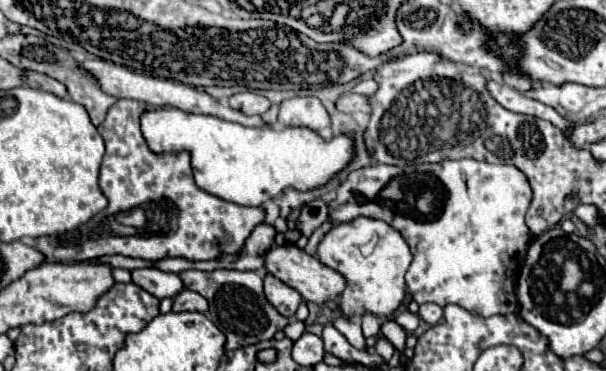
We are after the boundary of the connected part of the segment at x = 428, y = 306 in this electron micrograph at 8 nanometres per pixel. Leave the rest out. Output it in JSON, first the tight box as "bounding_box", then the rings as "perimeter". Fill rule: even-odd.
{"bounding_box":[419,303,443,325],"perimeter":[[[425,303],[425,305],[419,305],[419,317],[429,323],[429,325],[435,325],[441,321],[443,317],[443,309],[435,303]]]}

